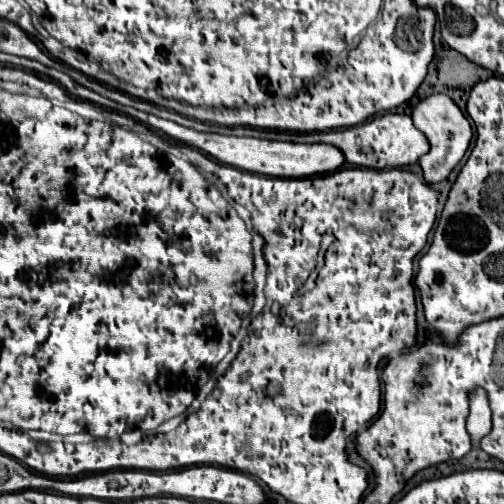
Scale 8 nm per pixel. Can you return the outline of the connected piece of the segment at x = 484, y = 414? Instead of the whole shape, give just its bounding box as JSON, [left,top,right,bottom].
[466,389,492,447]

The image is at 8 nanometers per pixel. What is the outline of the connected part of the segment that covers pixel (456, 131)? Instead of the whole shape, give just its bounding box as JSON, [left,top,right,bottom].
[412,93,472,185]

